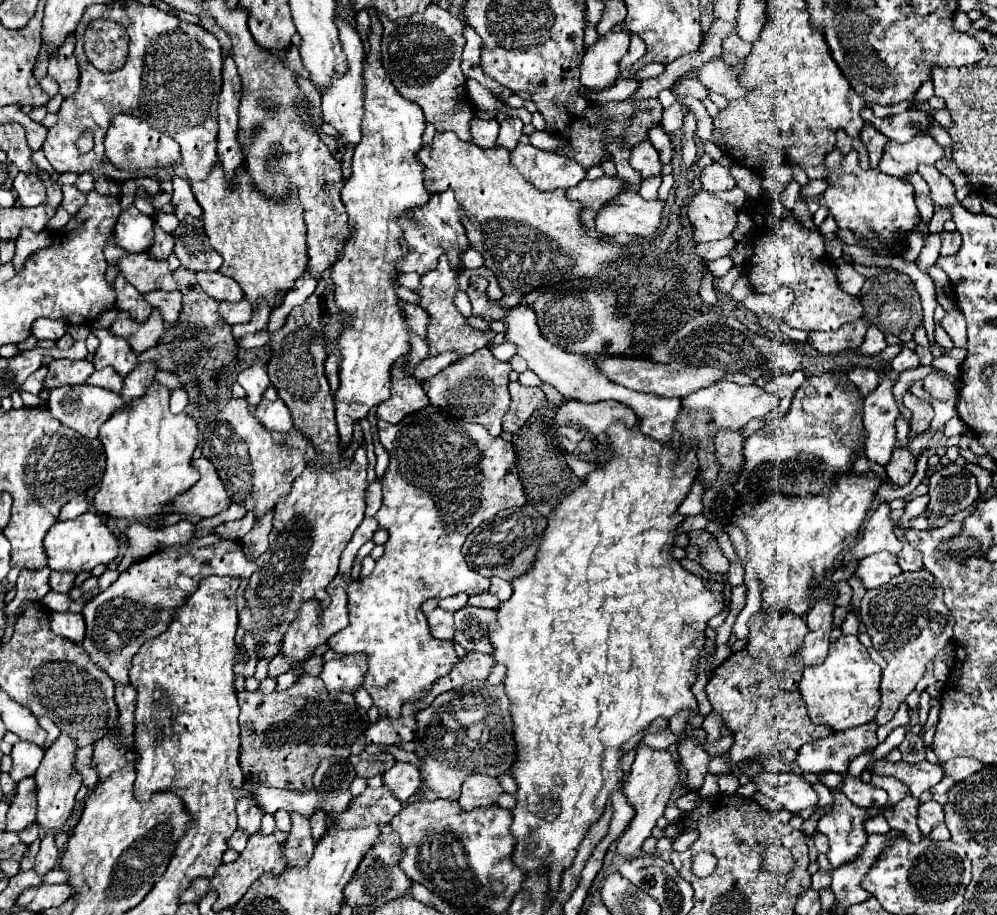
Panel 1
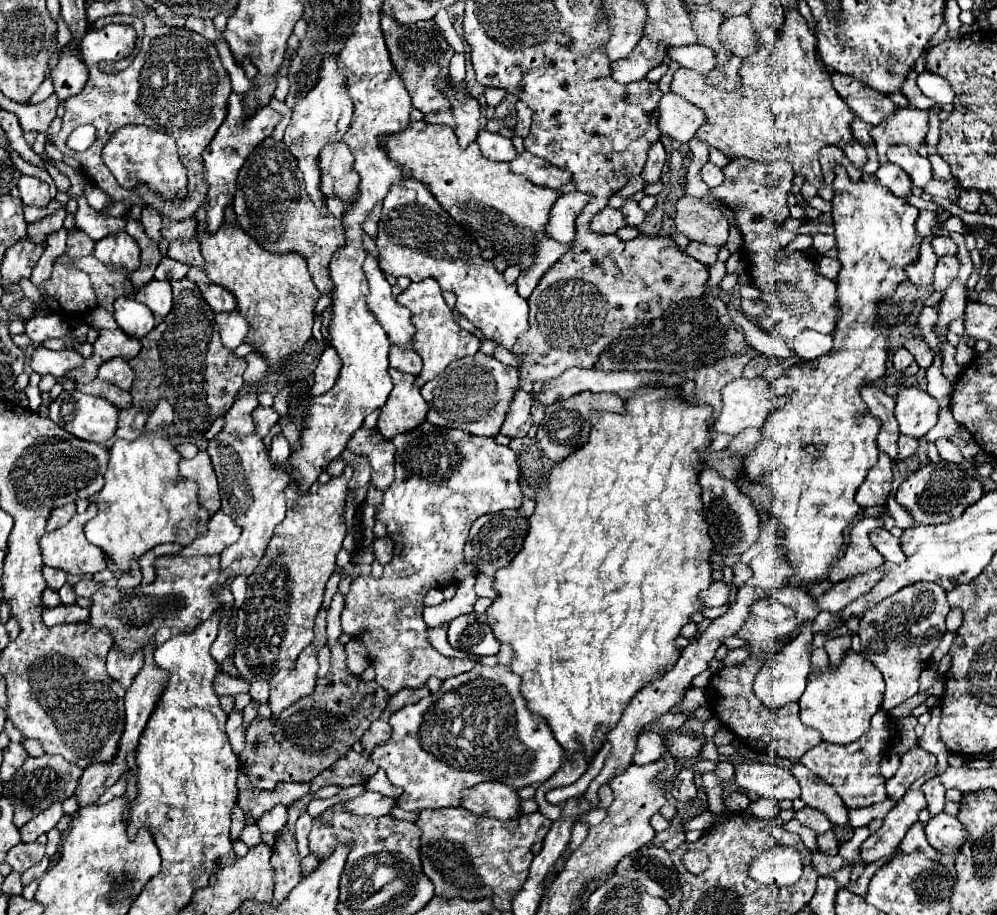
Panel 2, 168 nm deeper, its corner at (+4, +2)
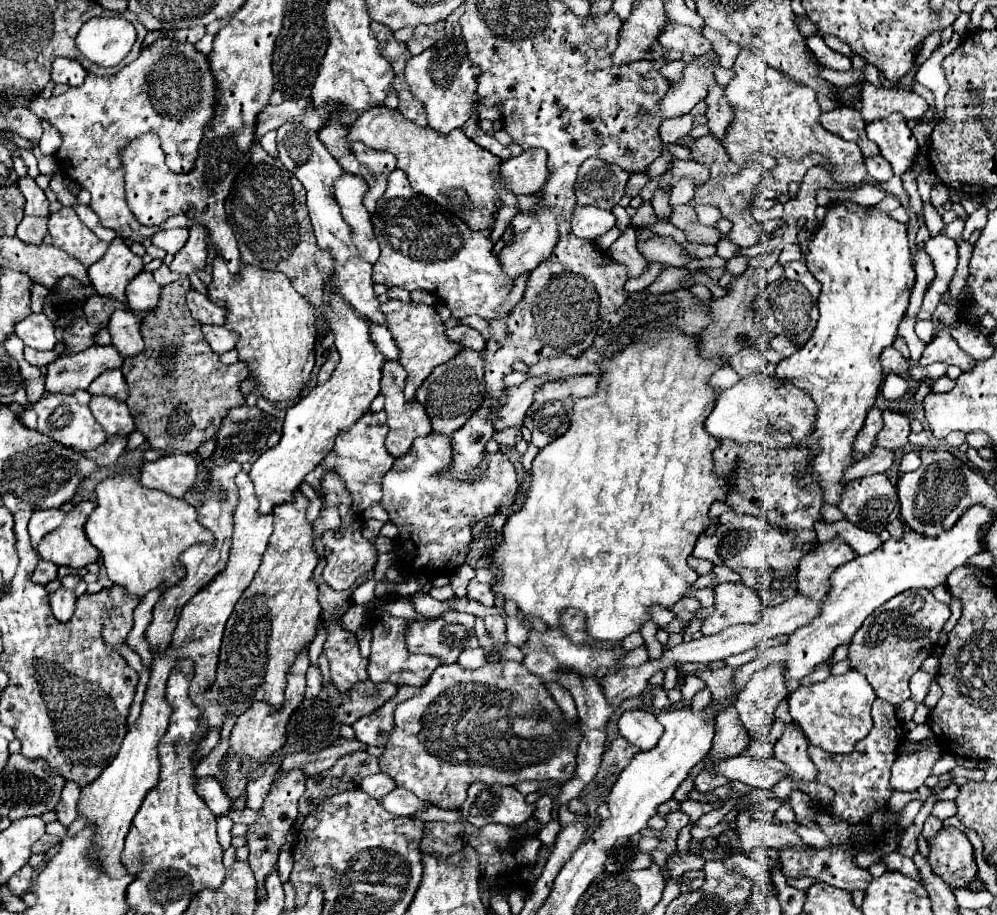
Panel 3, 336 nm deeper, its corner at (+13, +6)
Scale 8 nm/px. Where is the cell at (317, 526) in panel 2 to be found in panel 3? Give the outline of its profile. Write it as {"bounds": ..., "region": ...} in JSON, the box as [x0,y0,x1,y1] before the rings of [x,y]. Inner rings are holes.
{"bounds":[217,491,321,715],"region":[[[297,491],[289,503],[273,507],[275,529],[263,553],[261,567],[225,625],[217,685],[221,687],[221,701],[229,711],[227,715],[247,711],[253,701],[269,701],[277,707],[283,705],[285,673],[299,651],[309,645],[317,633],[321,605],[317,601],[313,569],[319,557],[311,545],[313,525],[307,521],[309,505],[307,495]]]}

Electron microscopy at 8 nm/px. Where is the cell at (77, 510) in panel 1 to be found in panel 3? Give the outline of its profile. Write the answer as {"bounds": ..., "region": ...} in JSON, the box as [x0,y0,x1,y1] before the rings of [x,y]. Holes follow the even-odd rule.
{"bounds":[29,509,65,547],"region":[[[45,509],[45,511],[37,511],[33,513],[31,521],[29,521],[29,535],[31,535],[31,545],[37,547],[37,543],[41,541],[41,537],[53,529],[57,529],[63,521],[65,513],[61,509]]]}

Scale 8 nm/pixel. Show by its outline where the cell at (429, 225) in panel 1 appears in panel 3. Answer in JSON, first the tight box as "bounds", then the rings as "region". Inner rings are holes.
{"bounds":[373,169,513,321],"region":[[[401,169],[389,175],[387,191],[377,201],[373,213],[373,229],[381,245],[381,257],[373,265],[375,283],[401,285],[409,291],[425,289],[437,295],[457,319],[479,315],[493,321],[509,315],[501,309],[513,283],[505,277],[499,259],[491,253],[493,243],[489,241],[489,231],[469,231],[459,217],[415,193]]]}

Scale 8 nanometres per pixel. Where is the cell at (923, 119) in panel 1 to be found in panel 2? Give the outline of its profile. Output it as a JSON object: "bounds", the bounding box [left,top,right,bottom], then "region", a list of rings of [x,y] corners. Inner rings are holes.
{"bounds":[832,71,896,125],"region":[[[832,71],[832,85],[838,95],[850,105],[854,115],[870,125],[878,125],[896,109],[896,105],[884,93],[864,85],[862,81],[856,81],[850,75]]]}

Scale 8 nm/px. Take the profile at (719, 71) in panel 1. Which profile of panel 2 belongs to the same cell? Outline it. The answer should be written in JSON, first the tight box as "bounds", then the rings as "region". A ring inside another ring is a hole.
{"bounds":[668,43,714,73],"region":[[[696,43],[686,47],[674,47],[668,51],[668,57],[672,61],[678,61],[682,67],[694,69],[698,73],[706,73],[714,67],[714,51]]]}

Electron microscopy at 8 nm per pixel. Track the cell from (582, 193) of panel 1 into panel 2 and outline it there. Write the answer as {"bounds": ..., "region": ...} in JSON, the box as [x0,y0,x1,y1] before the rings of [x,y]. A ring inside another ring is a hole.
{"bounds":[546,191,588,243],"region":[[[570,191],[560,195],[550,211],[550,221],[546,223],[546,235],[558,243],[572,243],[576,235],[576,217],[588,203],[588,193]]]}

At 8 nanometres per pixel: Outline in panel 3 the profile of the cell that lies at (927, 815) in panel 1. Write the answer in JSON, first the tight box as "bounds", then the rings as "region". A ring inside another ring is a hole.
{"bounds":[927,827,977,887],"region":[[[943,827],[935,837],[929,837],[927,843],[933,871],[951,887],[967,887],[977,873],[973,845],[969,839],[955,827]]]}

